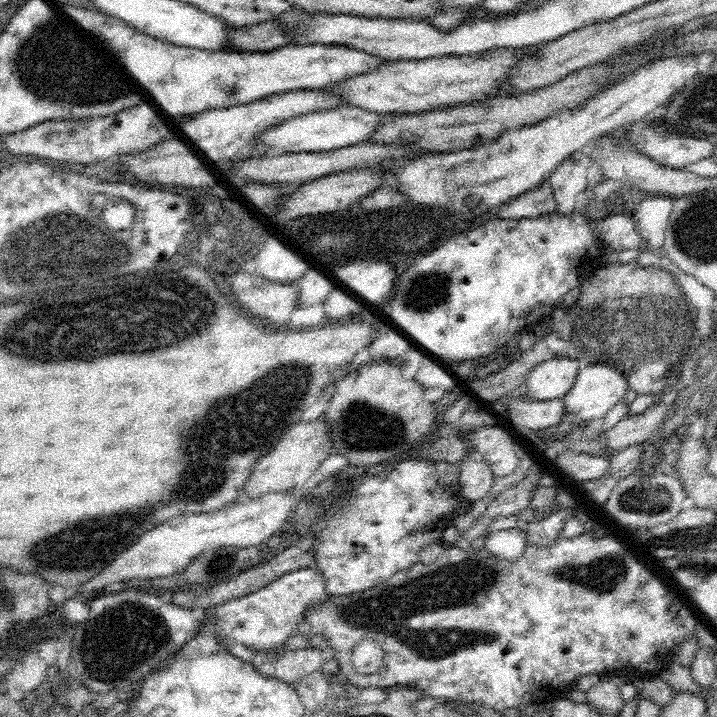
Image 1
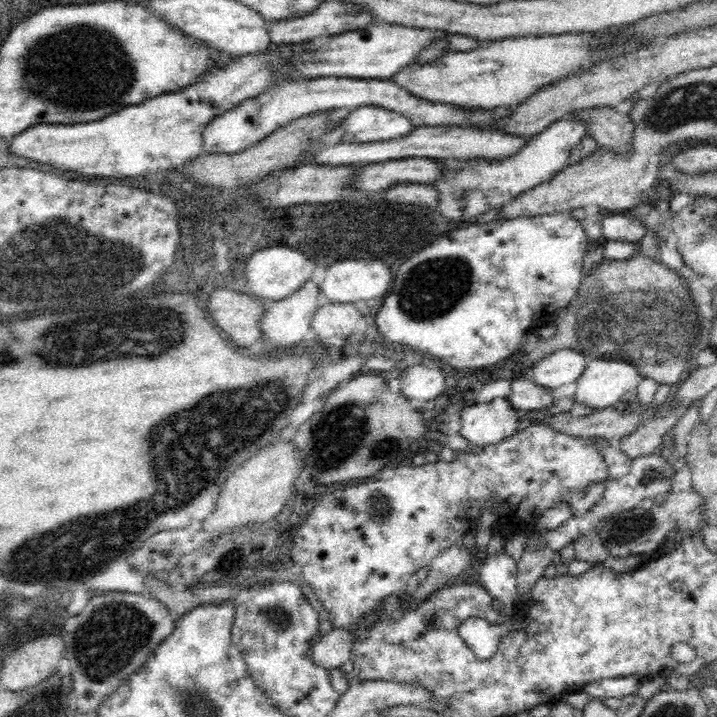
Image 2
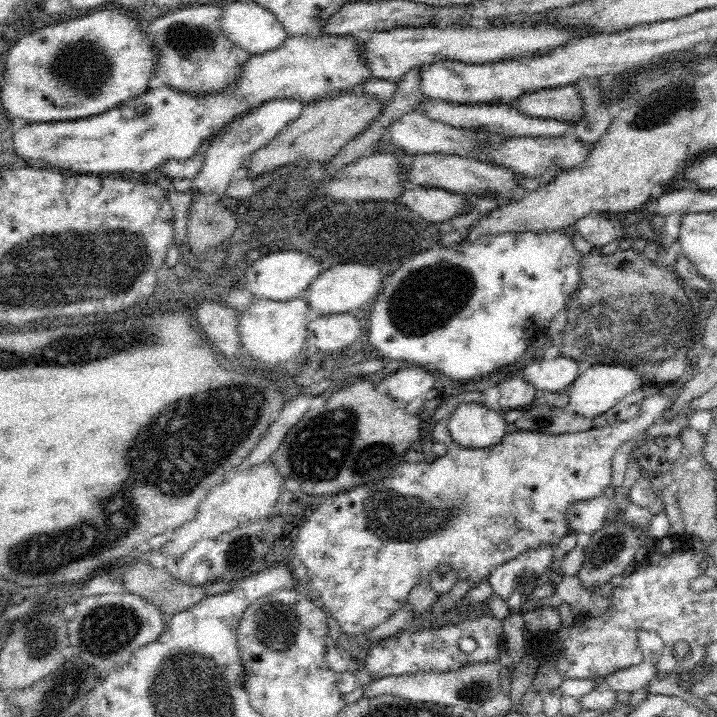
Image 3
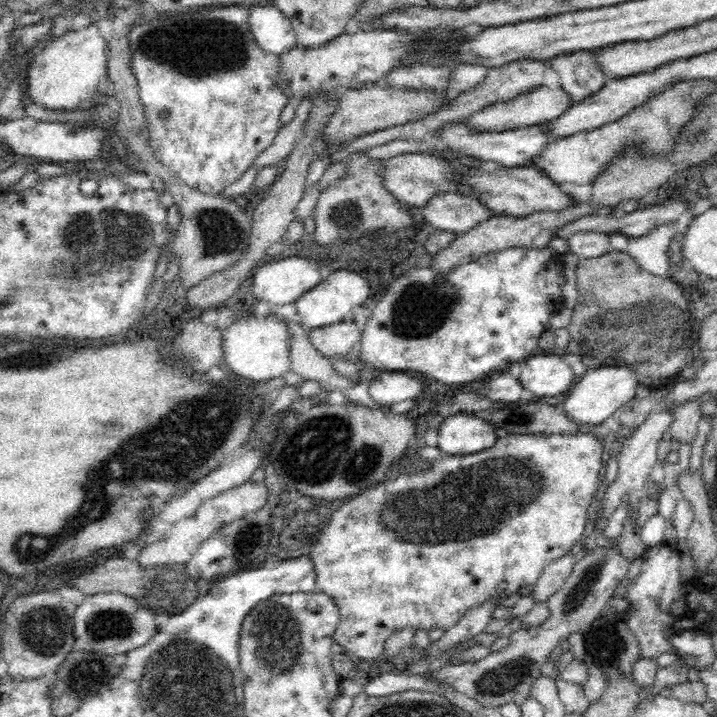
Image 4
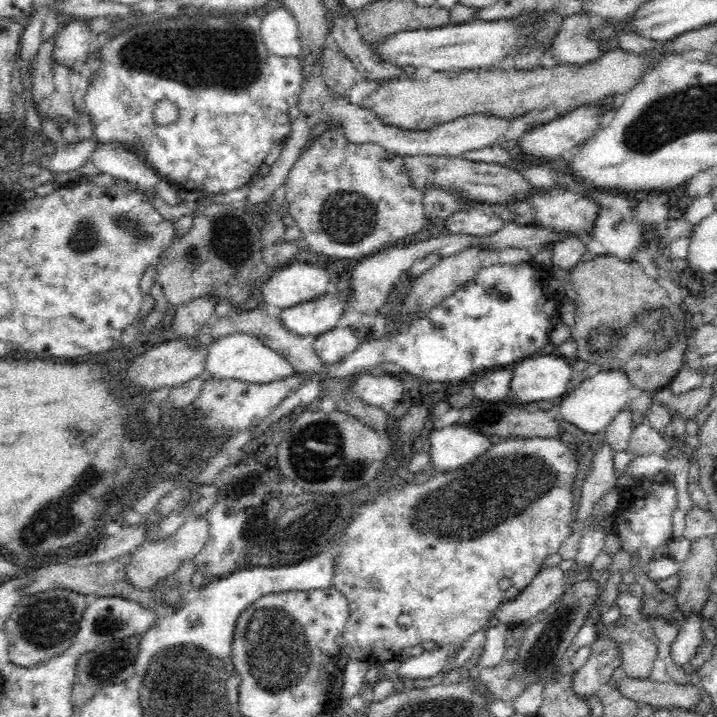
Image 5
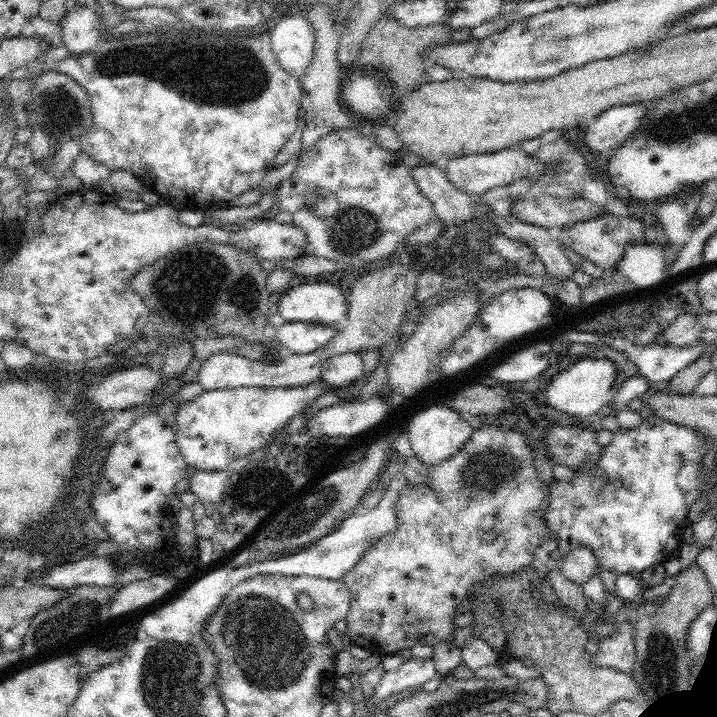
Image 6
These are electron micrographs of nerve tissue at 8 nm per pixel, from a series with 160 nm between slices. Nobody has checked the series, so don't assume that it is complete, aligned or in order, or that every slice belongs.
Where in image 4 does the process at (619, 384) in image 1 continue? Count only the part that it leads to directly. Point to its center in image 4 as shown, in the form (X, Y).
(603, 392)

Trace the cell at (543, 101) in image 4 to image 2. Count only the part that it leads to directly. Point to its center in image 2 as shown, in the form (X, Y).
(613, 131)

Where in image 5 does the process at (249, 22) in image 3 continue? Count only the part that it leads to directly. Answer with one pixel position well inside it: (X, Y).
(280, 30)

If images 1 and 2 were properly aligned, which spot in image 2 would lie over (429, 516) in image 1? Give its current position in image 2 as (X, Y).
(424, 521)

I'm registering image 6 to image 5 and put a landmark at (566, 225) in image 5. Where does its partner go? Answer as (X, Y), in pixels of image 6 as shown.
(574, 239)

